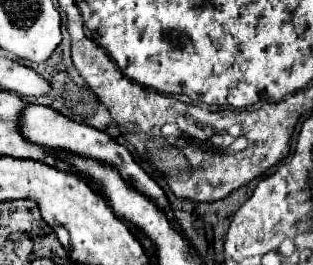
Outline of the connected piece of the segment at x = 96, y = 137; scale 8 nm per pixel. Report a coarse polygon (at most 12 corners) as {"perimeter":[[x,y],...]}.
{"perimeter":[[28,104],[20,132],[34,144],[116,166],[172,222],[162,188],[112,136]]}

